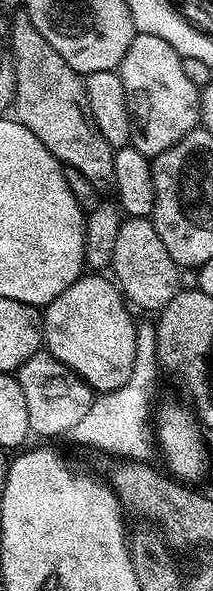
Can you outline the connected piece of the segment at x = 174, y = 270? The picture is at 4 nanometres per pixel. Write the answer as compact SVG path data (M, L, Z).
M125 217L122 220L119 236L115 238L111 273L126 300L141 309L160 311L167 307L167 303L175 299L183 285L182 270L175 263L175 259L171 259L163 239L159 239L159 231L155 231L152 220L147 217Z

